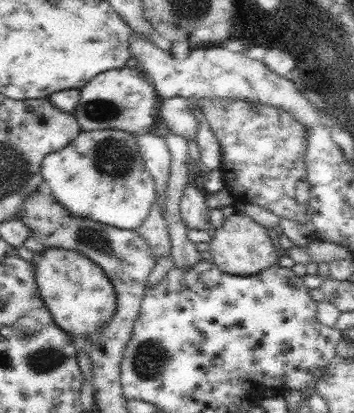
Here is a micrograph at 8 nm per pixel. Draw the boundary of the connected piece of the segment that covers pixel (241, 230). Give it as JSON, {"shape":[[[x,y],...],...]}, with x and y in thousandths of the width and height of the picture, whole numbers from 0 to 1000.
{"shape":[[[650,511],[593,593],[602,632],[641,661],[715,666],[788,637],[788,603],[768,559],[689,516]]]}

